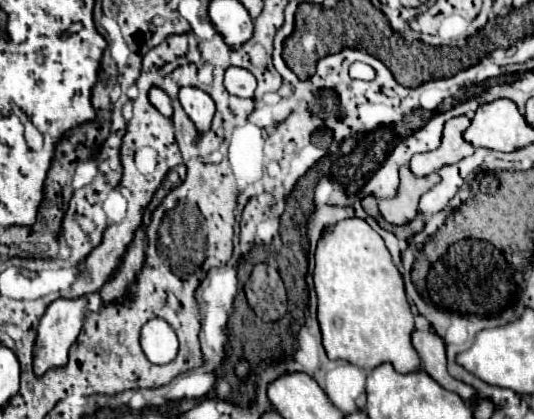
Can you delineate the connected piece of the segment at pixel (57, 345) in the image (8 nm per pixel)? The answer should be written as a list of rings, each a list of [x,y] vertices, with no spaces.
[[[81,295],[77,299],[55,299],[45,315],[41,317],[41,323],[39,323],[39,331],[37,331],[37,343],[35,343],[35,361],[33,361],[33,369],[35,369],[35,375],[43,375],[47,369],[51,367],[59,367],[59,365],[65,365],[67,363],[67,351],[69,347],[75,343],[81,327],[83,327],[83,321],[87,317],[87,297]]]

